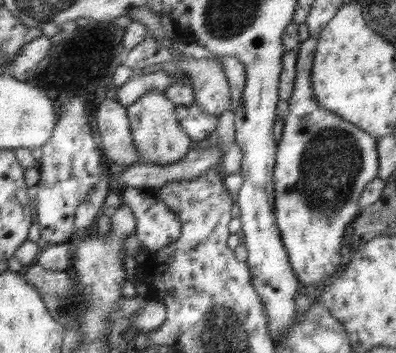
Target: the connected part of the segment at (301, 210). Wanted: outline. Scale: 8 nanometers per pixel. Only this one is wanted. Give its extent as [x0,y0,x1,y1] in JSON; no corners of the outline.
[273,36,379,285]

